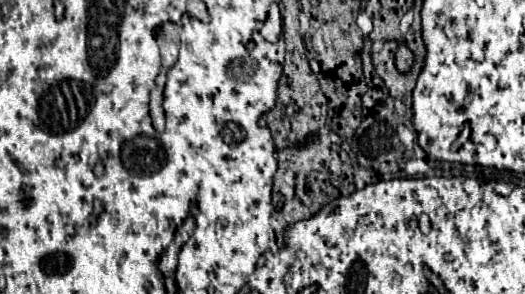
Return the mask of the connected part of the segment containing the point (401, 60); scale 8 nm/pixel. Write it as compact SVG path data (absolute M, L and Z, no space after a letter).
M402 43L402 45L398 47L398 51L396 51L396 67L398 67L398 71L406 73L406 71L412 67L412 61L414 61L412 51L406 47L406 43Z

